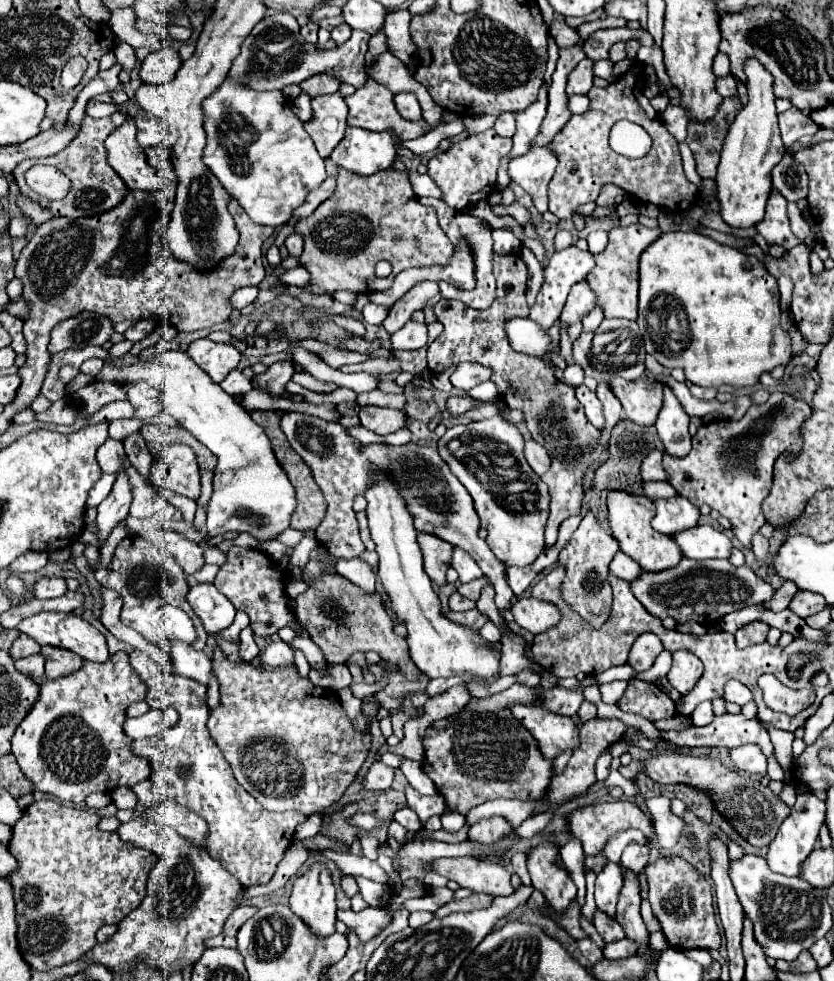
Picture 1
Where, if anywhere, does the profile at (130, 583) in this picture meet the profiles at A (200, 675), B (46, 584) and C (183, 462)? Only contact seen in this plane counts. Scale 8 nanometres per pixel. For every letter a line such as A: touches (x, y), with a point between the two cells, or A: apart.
A: touches (194, 648)
B: apart
C: apart

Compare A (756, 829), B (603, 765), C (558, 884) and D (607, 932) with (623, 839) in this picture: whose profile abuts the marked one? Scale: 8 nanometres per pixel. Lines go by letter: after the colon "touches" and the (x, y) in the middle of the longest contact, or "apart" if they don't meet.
A: apart
B: apart
C: apart
D: apart

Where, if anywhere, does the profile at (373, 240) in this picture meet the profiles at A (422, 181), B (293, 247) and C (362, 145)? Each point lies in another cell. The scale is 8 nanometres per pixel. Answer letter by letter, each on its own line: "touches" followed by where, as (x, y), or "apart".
A: touches (412, 186)
B: touches (302, 244)
C: touches (363, 175)

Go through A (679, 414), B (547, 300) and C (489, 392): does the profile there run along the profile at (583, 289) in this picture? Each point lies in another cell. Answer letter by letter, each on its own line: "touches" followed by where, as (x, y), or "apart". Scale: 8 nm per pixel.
A: apart
B: touches (567, 296)
C: apart

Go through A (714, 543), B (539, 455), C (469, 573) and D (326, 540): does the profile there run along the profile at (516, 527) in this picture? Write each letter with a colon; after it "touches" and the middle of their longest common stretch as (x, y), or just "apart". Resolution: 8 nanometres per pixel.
A: apart
B: touches (527, 461)
C: apart
D: touches (460, 483)

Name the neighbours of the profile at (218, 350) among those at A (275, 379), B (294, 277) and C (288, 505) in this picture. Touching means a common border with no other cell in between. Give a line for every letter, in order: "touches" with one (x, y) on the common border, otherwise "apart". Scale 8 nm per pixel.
A: apart
B: apart
C: touches (202, 369)

